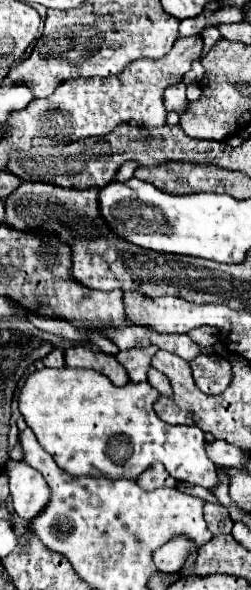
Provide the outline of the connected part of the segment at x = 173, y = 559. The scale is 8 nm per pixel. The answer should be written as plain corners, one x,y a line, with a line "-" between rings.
185,537
171,539
169,543
165,543
163,547
159,547
153,552
155,567
163,573
179,573
179,569
181,569
191,547
193,547
193,543

